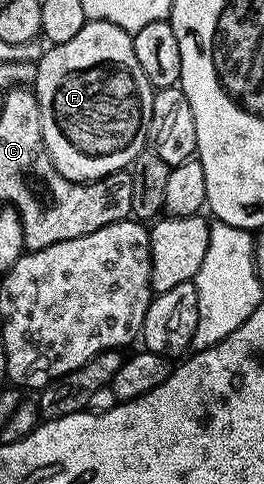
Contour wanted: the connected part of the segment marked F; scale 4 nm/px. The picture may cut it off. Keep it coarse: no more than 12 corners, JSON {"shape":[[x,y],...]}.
{"shape":[[91,20],[35,91],[55,170],[88,182],[146,151],[155,91],[132,35]]}

